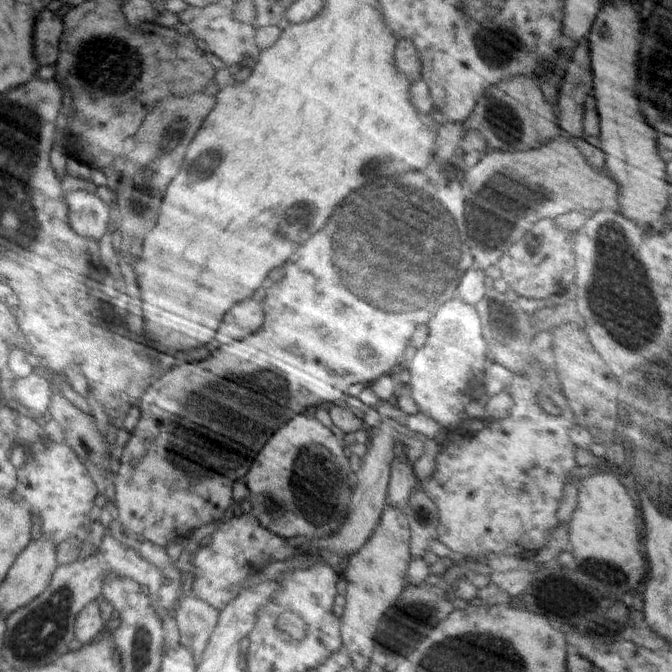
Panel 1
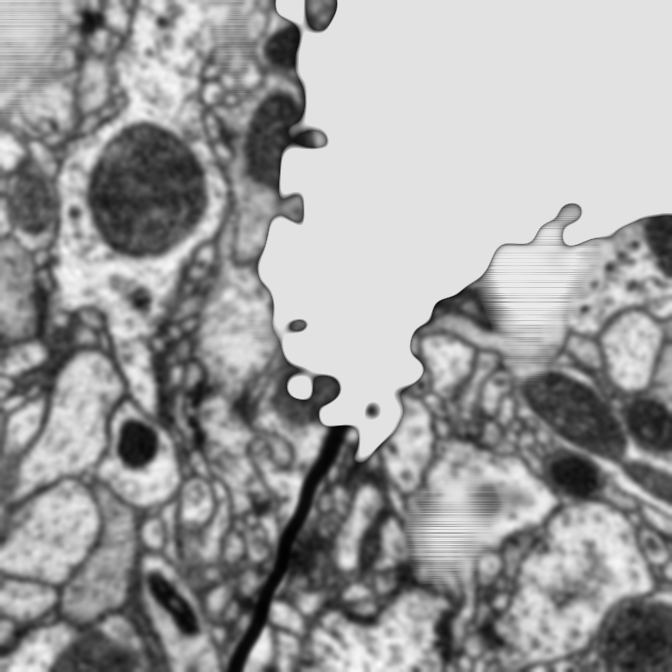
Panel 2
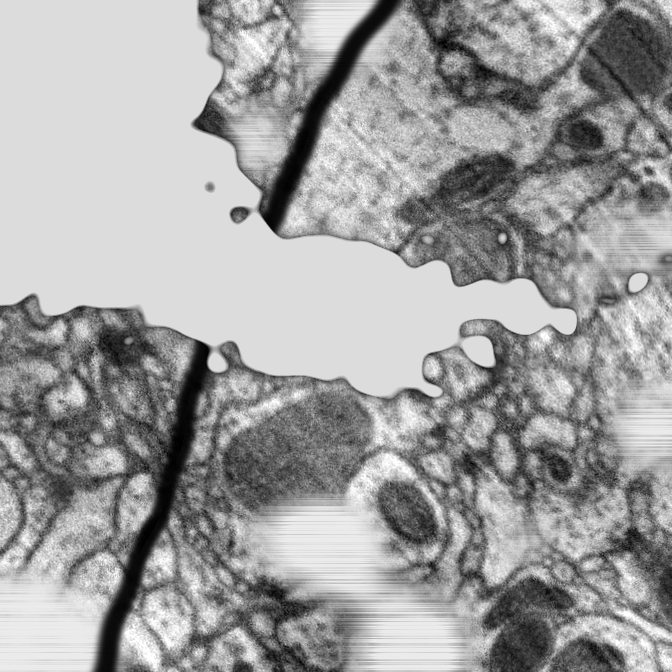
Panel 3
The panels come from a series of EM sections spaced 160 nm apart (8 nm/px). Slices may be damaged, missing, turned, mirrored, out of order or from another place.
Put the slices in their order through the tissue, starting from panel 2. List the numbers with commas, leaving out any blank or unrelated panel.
2, 3, 1

